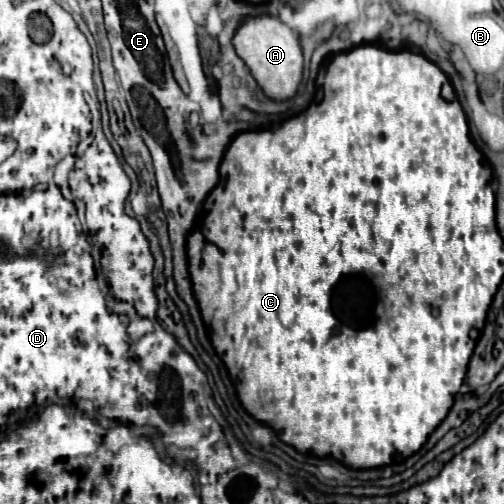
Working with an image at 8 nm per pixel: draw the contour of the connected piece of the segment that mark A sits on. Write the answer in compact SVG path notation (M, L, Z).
M268 14L244 18L232 38L232 44L234 44L236 54L250 68L258 86L268 98L288 100L296 94L300 80L302 80L302 68L304 68L302 50L298 44L298 36L280 18L268 16Z

